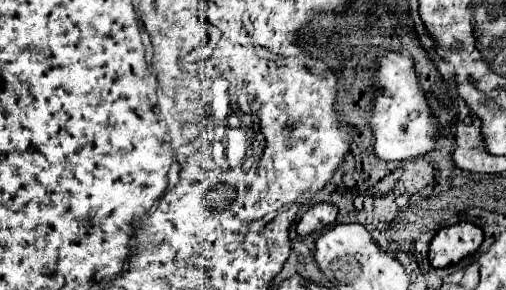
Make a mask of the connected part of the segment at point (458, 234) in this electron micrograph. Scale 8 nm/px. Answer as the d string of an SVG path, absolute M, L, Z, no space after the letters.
M458 223L452 227L444 227L430 243L430 265L432 267L448 267L452 263L462 261L464 257L474 255L484 241L484 233L480 227L472 223Z

